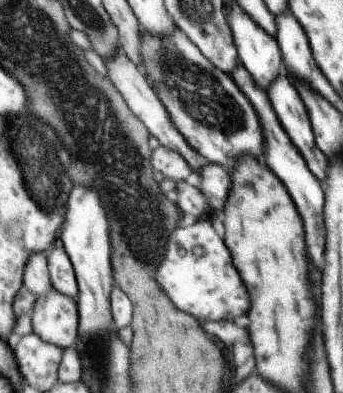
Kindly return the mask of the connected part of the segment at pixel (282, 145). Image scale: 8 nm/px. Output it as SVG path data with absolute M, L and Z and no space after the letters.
M240 64L233 68L231 72L232 82L236 84L245 98L256 110L256 114L260 118L260 126L263 128L265 152L263 156L263 164L269 167L269 170L277 172L277 178L281 178L281 182L285 182L285 186L289 186L289 194L293 194L293 202L297 202L297 210L301 210L301 218L305 218L305 242L309 242L309 258L313 260L313 264L321 270L325 266L323 260L323 220L321 220L321 208L323 208L323 192L319 188L319 182L315 180L315 176L309 172L309 168L305 166L301 154L297 151L296 146L281 130L281 125L275 111L272 109L271 100L268 98L266 90L261 90L253 78L249 76L249 72Z

